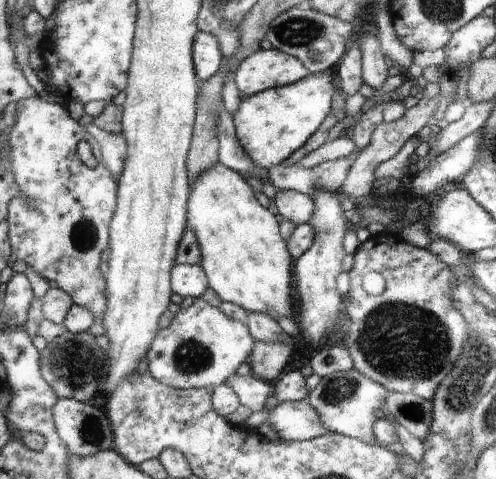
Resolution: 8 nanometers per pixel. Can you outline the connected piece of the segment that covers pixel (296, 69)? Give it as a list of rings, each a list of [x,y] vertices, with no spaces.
[[[259,49],[236,68],[234,82],[242,97],[250,97],[270,88],[294,84],[308,74],[300,60],[275,49]]]

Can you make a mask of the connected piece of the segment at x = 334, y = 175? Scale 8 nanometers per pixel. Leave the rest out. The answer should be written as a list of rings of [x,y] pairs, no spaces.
[[[347,157],[322,162],[311,168],[297,165],[282,168],[277,165],[269,169],[268,176],[270,184],[278,191],[294,190],[313,199],[316,198],[316,192],[340,191],[354,161],[354,157]]]

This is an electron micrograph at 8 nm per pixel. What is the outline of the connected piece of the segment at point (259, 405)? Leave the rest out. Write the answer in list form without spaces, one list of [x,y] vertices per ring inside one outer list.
[[[236,373],[227,380],[227,384],[238,396],[240,404],[250,408],[251,412],[262,410],[267,399],[274,395],[273,387],[268,382],[255,378],[251,373],[244,376],[238,376]]]

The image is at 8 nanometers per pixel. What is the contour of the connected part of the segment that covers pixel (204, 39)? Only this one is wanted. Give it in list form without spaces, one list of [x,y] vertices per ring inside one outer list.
[[[198,31],[192,48],[192,57],[199,81],[207,80],[220,70],[220,64],[222,64],[220,40],[217,40],[216,36],[211,33]]]

